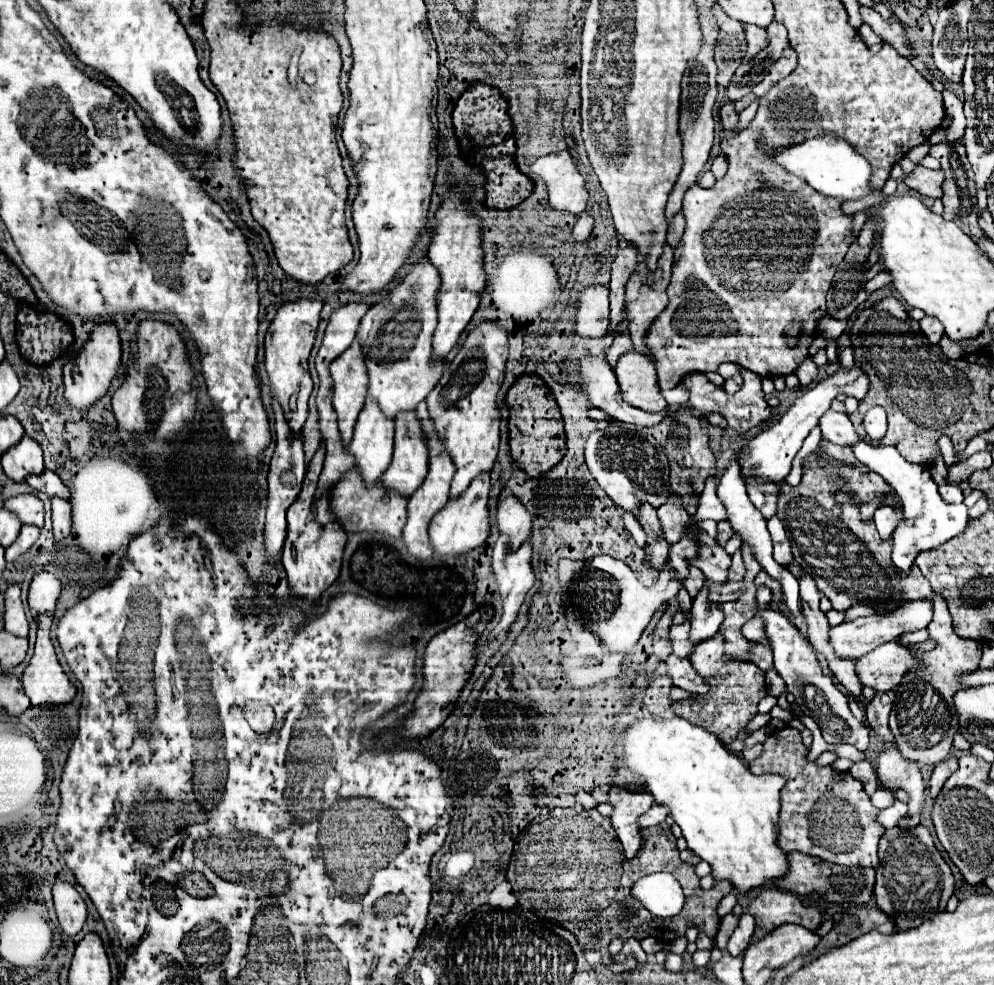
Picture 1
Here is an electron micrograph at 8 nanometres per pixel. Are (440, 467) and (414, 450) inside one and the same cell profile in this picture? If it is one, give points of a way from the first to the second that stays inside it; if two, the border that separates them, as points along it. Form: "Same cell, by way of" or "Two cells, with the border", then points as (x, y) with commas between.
Two cells, with the border (407, 499), (412, 497), (412, 494), (420, 488), (421, 483), (426, 479), (429, 462), (425, 438), (421, 433), (421, 428), (417, 423), (414, 411)

